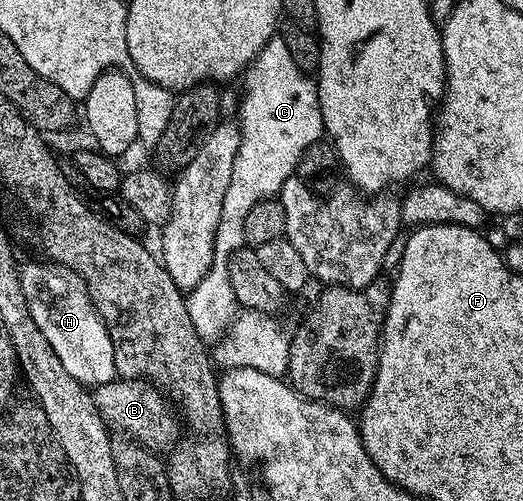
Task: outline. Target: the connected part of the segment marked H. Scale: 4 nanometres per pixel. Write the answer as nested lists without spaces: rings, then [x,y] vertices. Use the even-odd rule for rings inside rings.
[[[31,263],[21,271],[25,297],[29,301],[29,313],[33,313],[37,329],[45,333],[45,341],[53,345],[53,353],[61,357],[61,365],[65,365],[69,377],[84,385],[112,382],[116,378],[113,341],[109,341],[109,333],[93,301],[87,296],[87,287],[82,277],[72,271],[43,263]]]

